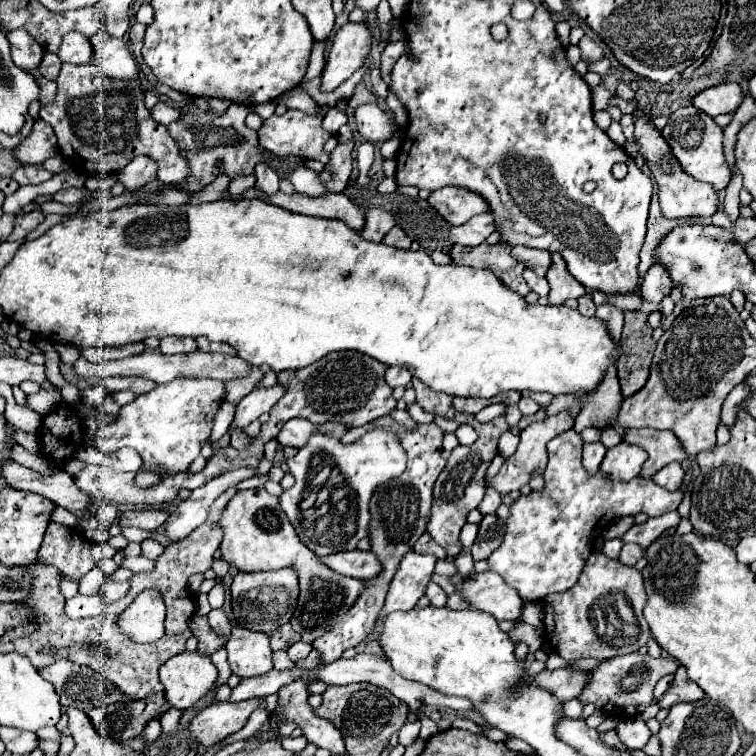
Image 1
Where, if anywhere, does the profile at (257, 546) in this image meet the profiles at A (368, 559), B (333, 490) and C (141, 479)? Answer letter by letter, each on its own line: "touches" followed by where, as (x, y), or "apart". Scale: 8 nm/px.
A: touches (337, 573)
B: touches (294, 528)
C: apart

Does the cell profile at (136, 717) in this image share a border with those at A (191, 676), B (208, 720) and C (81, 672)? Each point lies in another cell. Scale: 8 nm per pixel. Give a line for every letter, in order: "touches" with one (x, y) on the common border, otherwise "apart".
A: touches (166, 699)
B: apart
C: touches (105, 706)

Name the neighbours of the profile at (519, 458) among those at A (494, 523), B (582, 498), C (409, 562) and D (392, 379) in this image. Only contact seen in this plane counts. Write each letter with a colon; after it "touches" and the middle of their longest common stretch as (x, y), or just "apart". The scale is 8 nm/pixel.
A: apart
B: touches (548, 442)
C: apart
D: apart

